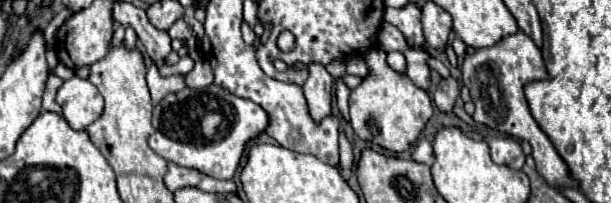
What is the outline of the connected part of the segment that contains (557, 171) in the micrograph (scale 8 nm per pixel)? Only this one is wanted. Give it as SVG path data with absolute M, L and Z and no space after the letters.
M518 30L516 34L502 38L494 46L478 48L474 54L464 56L462 78L464 78L464 86L470 88L472 100L476 104L476 112L472 116L476 122L486 124L488 128L494 128L502 134L530 142L538 172L544 176L544 180L550 186L562 186L562 184L576 186L576 182L568 174L566 164L554 150L550 138L540 130L540 126L532 118L532 114L528 110L528 102L524 98L524 86L528 82L548 78L540 48L534 44L534 40L528 34Z

